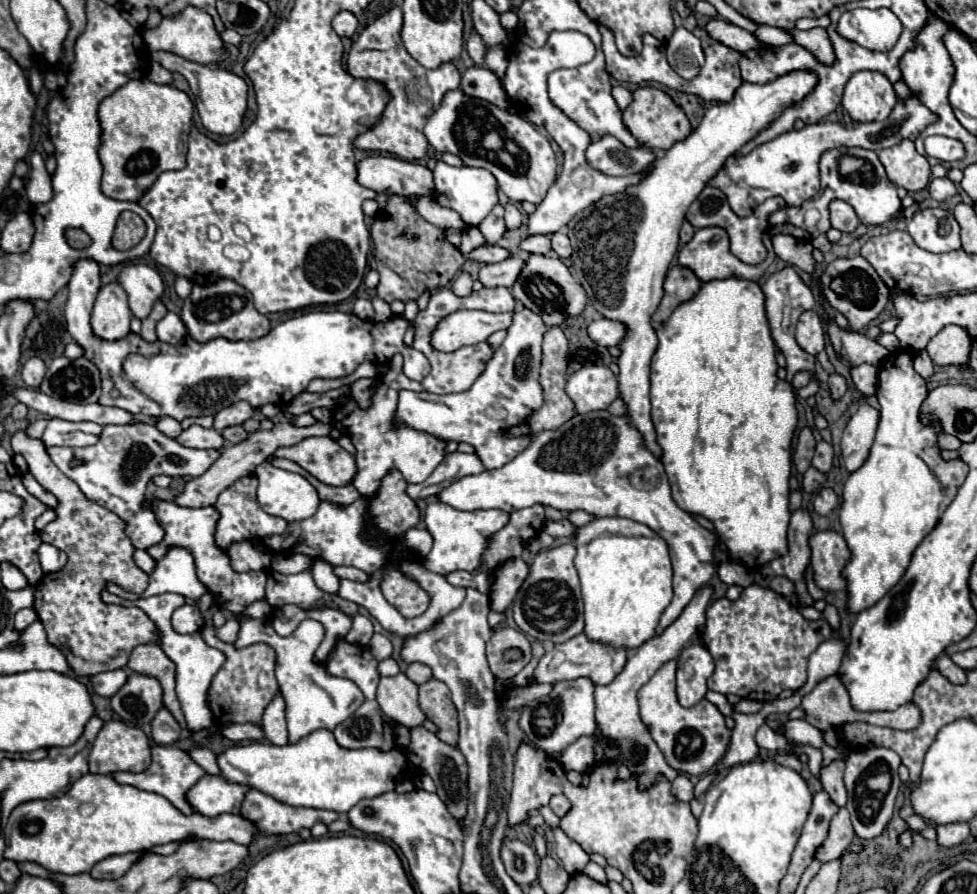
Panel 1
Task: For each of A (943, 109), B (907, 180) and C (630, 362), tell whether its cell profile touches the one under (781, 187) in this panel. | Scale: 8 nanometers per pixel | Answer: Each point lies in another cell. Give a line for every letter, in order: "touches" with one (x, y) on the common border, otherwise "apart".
A: touches (928, 109)
B: touches (896, 144)
C: touches (722, 167)

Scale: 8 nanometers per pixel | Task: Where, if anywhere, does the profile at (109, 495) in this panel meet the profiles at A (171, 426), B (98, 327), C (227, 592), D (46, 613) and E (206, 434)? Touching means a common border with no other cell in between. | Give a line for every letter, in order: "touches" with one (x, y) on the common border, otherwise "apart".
A: touches (164, 433)
B: apart
C: touches (156, 521)
D: touches (91, 499)
E: touches (193, 447)

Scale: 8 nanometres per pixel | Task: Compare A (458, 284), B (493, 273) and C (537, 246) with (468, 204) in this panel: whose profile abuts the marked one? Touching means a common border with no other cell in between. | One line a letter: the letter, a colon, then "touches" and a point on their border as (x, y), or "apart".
A: apart
B: apart
C: apart

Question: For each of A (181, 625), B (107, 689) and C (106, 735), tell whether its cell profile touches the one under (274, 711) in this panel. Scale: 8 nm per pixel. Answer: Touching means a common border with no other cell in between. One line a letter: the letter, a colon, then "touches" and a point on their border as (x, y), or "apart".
A: apart
B: apart
C: apart

